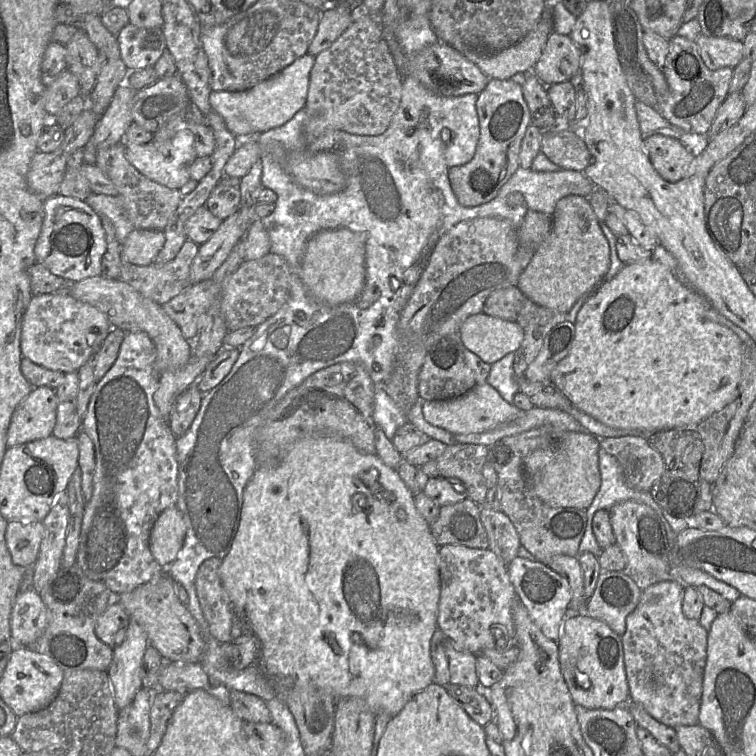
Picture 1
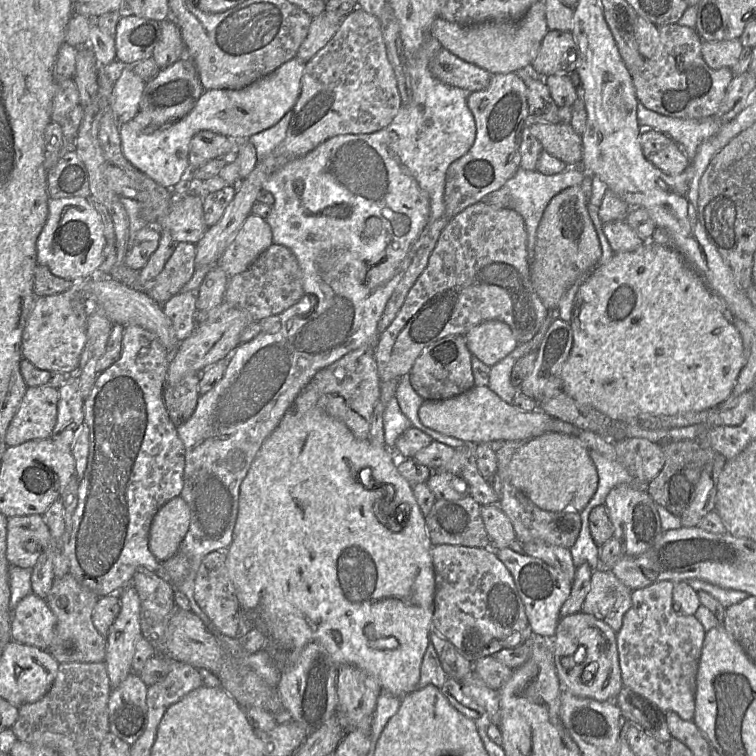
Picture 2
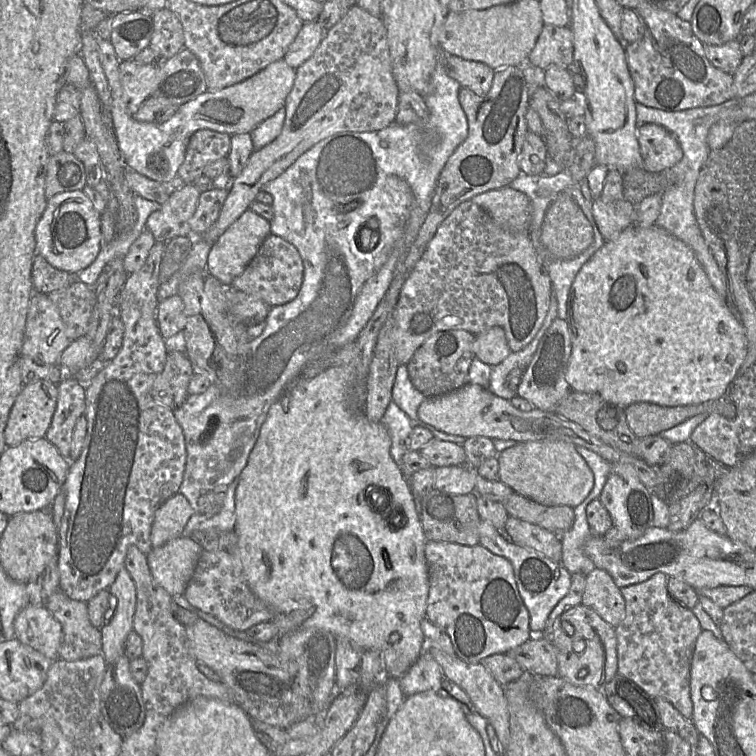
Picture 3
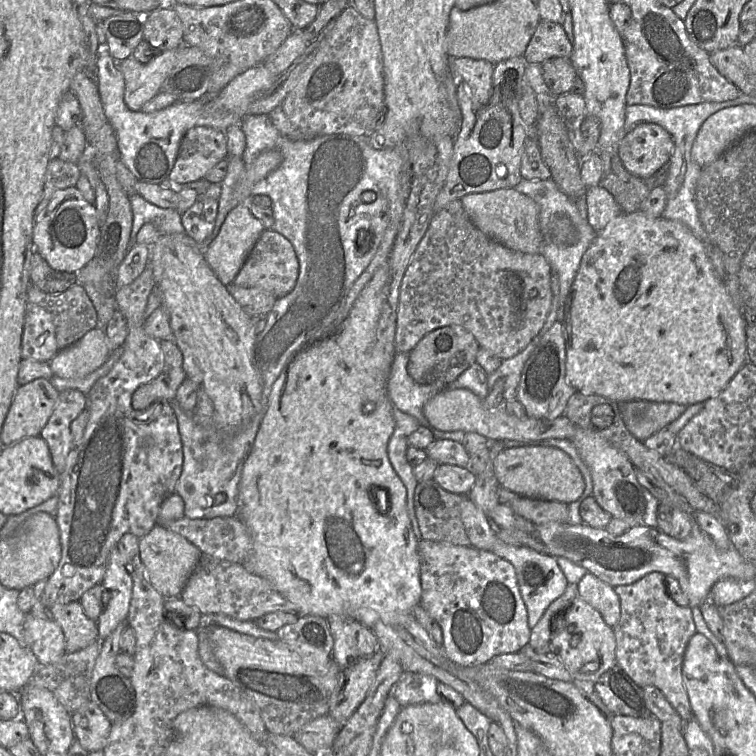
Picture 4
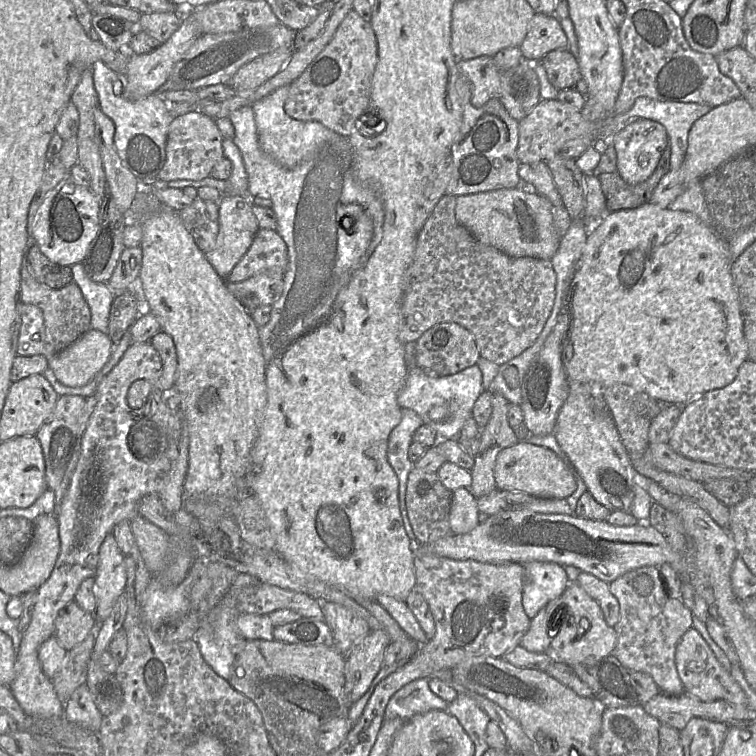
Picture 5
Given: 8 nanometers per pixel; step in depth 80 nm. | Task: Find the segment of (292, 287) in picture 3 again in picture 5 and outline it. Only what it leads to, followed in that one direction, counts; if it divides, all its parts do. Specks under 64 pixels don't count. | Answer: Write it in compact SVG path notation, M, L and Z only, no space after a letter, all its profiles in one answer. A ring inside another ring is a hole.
M259 228L251 246L227 277L227 282L242 282L258 274L284 278L287 266L288 249L283 238L276 230Z

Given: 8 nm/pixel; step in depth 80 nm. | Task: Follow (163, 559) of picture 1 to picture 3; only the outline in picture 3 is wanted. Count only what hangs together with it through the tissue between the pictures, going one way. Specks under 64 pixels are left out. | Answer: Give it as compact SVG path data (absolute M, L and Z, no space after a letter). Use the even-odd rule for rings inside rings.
M180 493L166 500L156 511L151 528L151 546L159 547L182 536L192 515L189 501Z

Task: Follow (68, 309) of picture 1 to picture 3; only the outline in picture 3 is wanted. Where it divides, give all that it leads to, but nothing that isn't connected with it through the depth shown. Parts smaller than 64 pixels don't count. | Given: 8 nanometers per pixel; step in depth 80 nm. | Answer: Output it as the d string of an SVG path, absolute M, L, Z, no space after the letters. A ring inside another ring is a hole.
M34 293L27 313L22 357L28 357L38 365L59 366L60 357L71 342L56 305L47 294Z

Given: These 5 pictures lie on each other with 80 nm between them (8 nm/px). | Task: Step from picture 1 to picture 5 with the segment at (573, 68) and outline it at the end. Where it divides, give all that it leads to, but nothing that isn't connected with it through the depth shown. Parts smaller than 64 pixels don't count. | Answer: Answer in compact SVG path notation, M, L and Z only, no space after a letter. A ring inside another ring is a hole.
M536 12L520 49L524 59L531 63L540 63L550 51L568 49L568 39L559 19Z

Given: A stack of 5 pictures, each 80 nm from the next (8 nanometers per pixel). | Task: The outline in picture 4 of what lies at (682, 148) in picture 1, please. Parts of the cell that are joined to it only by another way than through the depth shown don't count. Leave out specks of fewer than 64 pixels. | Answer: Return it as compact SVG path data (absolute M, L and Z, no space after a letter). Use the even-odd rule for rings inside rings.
M640 123L625 134L617 154L629 173L649 177L670 161L674 147L672 136L662 126Z

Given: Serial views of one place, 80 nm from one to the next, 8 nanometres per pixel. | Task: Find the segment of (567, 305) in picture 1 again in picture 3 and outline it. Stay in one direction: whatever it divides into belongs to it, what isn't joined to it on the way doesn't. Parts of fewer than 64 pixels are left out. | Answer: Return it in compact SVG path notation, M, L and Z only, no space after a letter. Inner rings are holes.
M562 192L547 209L541 244L553 258L572 259L593 243L593 228L570 193Z

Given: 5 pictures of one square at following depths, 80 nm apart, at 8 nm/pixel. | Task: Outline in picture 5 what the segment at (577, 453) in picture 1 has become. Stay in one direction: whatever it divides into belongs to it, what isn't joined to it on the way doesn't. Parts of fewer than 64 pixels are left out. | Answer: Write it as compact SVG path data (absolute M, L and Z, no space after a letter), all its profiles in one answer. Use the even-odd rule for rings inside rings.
M523 439L498 454L494 477L500 490L523 492L538 498L567 499L577 488L573 473L552 450Z

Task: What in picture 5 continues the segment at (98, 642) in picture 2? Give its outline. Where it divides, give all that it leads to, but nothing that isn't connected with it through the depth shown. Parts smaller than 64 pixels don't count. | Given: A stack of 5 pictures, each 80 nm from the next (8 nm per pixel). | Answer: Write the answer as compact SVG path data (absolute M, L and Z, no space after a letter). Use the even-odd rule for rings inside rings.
M72 601L60 610L55 620L55 637L67 651L79 645L96 625L94 614Z

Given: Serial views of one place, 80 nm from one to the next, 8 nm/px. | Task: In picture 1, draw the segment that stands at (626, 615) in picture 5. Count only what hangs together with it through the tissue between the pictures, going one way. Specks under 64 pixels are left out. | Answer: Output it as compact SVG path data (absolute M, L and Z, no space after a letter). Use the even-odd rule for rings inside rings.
M676 580L644 588L621 636L629 700L640 703L659 722L676 728L699 724L708 632L682 612L684 586Z

